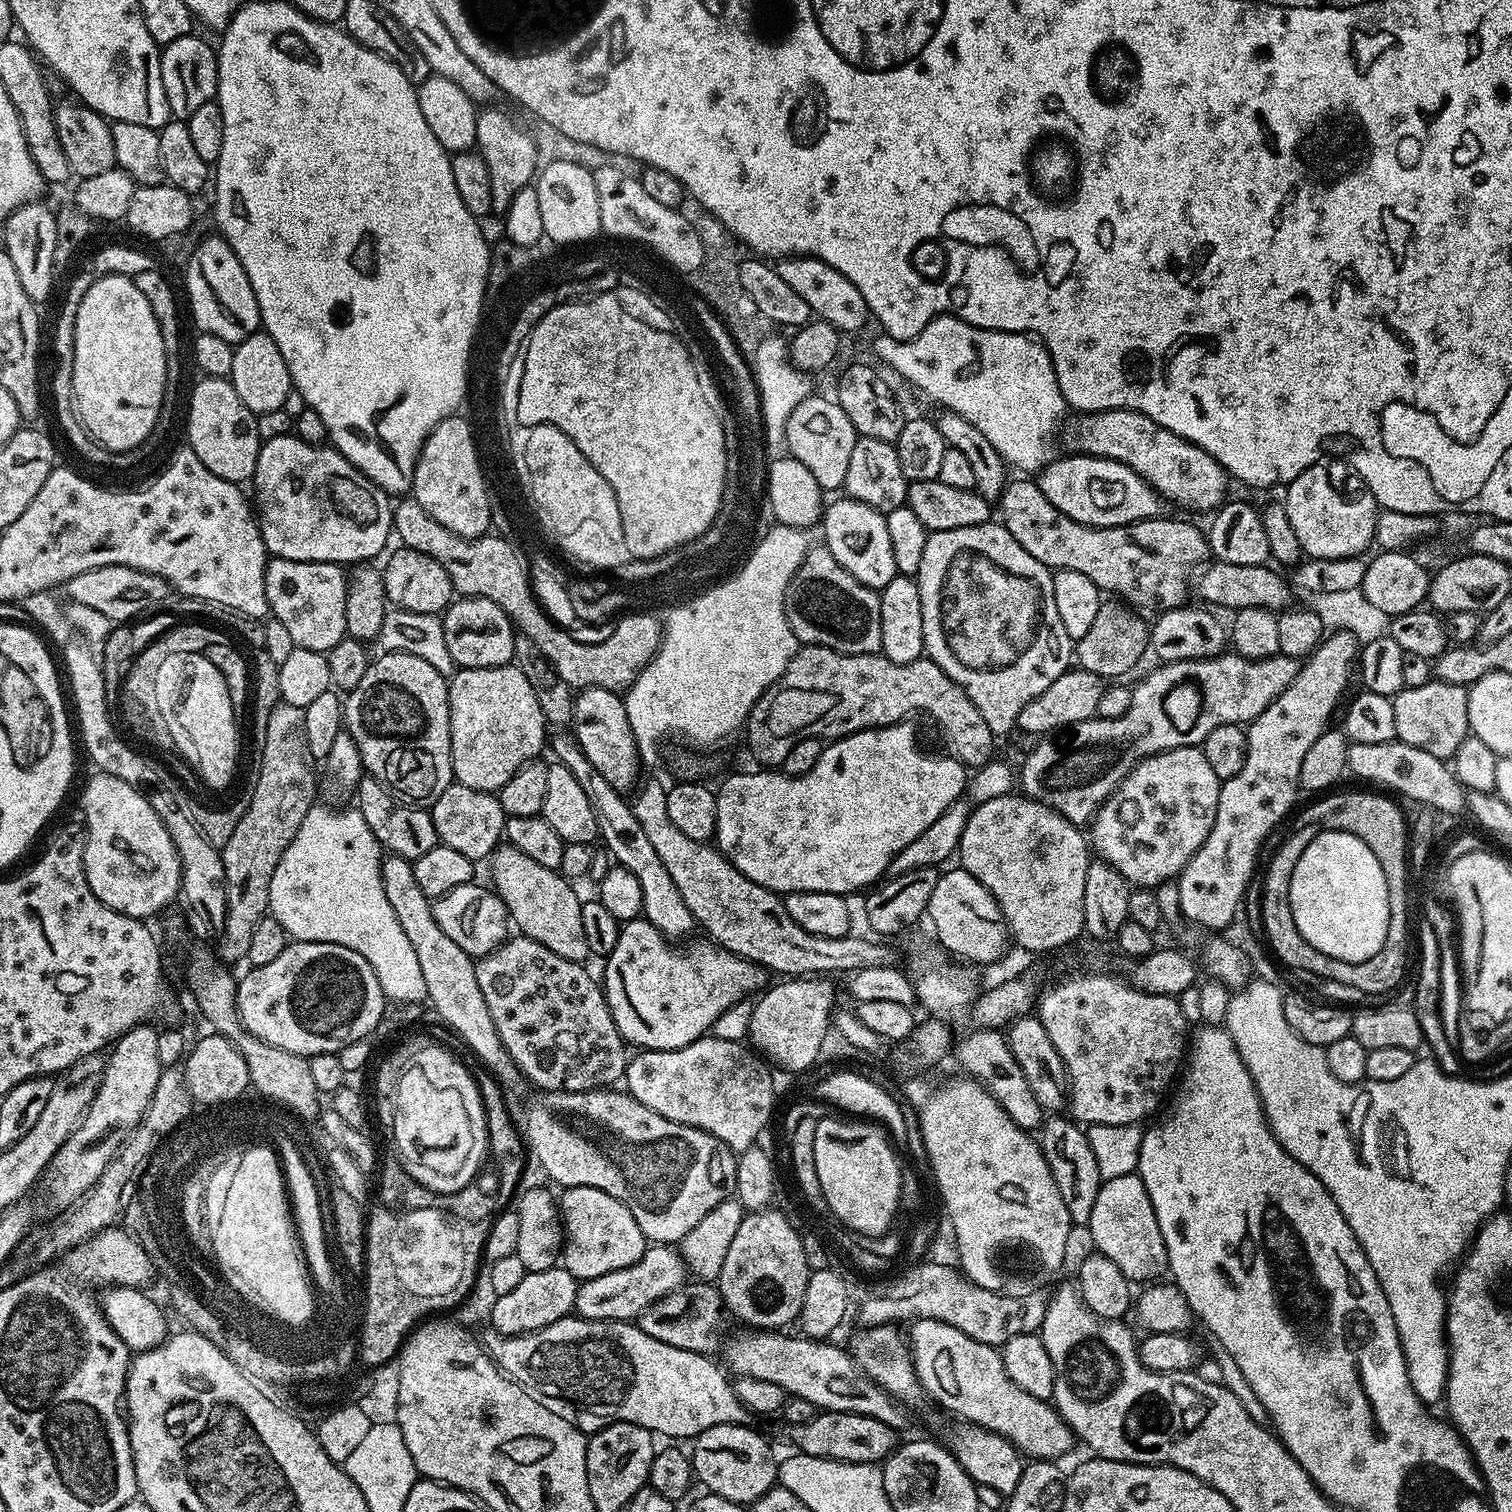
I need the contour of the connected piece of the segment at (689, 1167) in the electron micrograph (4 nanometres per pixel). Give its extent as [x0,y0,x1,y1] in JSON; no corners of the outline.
[518,1090,736,1246]

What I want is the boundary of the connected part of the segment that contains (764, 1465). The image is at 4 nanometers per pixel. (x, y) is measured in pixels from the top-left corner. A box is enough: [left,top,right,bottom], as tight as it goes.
[690,1424,778,1506]

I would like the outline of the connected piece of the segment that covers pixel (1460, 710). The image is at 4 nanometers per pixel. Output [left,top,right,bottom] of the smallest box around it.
[1392,678,1470,761]

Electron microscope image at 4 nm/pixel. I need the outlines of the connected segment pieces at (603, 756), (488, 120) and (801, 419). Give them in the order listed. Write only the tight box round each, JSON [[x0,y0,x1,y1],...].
[[570,688,642,794],[476,106,538,214],[786,394,858,490]]

